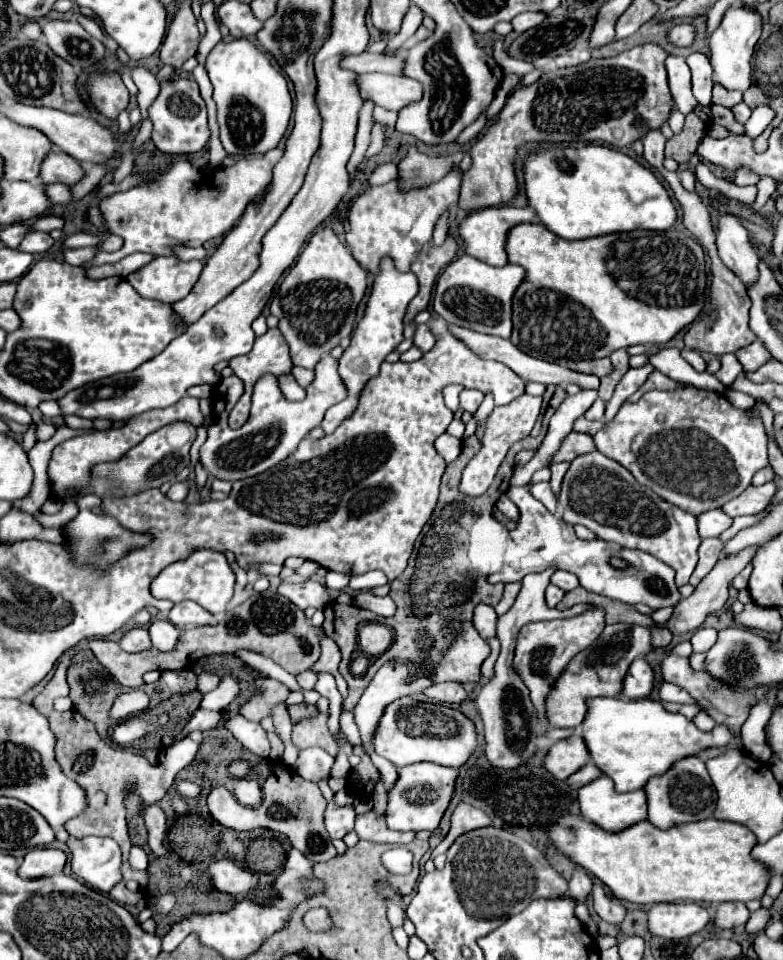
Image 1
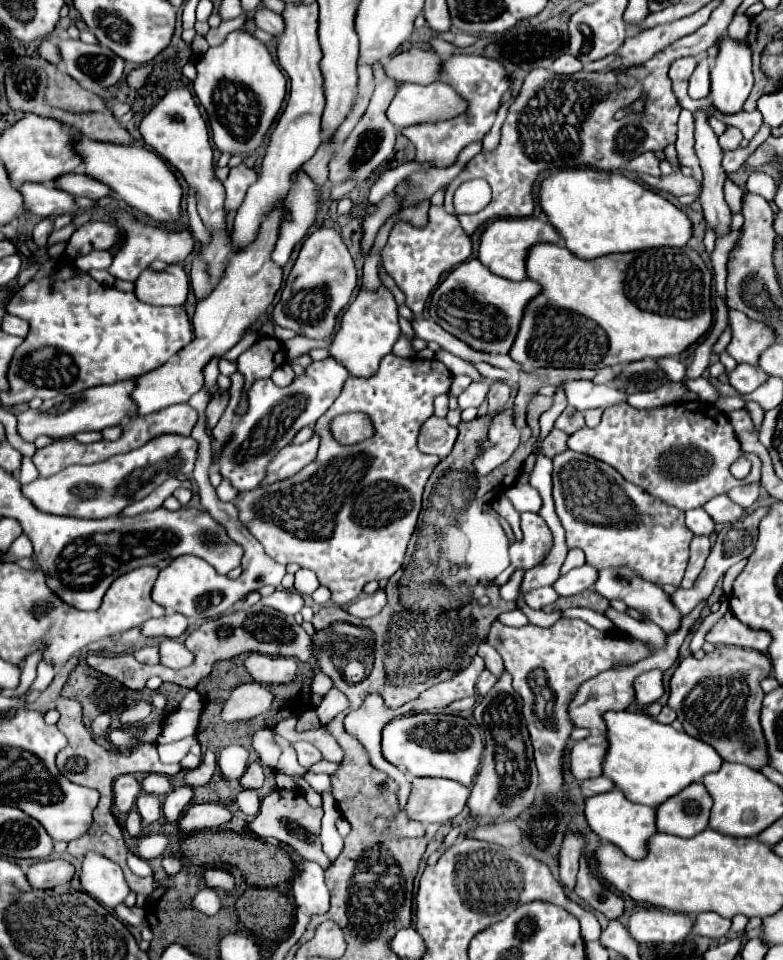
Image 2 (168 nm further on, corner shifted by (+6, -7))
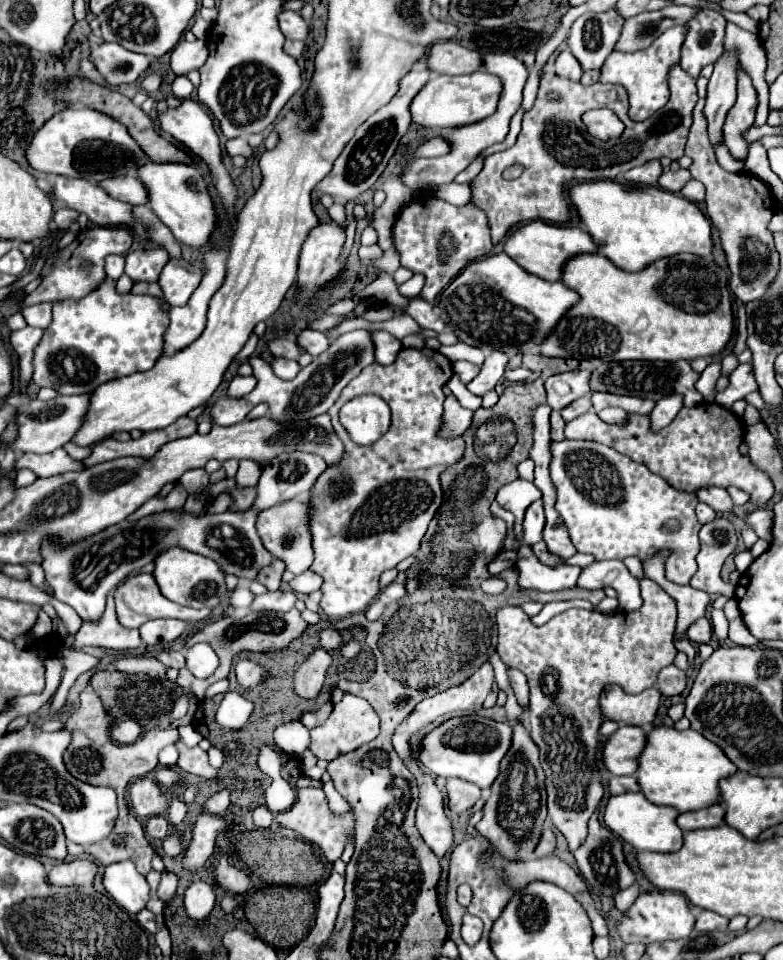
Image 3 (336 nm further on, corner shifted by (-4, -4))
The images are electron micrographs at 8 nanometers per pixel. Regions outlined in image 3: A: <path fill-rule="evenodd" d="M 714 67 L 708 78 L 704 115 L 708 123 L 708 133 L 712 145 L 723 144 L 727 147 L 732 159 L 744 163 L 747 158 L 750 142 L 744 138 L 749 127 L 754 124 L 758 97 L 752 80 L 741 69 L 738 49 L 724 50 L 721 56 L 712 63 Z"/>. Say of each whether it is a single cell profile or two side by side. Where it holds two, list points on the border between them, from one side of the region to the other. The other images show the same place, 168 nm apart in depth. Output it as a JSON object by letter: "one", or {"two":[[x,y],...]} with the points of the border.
{"A":{"two":[[740,68],[736,77],[734,102],[726,111],[721,128],[722,143]]}}

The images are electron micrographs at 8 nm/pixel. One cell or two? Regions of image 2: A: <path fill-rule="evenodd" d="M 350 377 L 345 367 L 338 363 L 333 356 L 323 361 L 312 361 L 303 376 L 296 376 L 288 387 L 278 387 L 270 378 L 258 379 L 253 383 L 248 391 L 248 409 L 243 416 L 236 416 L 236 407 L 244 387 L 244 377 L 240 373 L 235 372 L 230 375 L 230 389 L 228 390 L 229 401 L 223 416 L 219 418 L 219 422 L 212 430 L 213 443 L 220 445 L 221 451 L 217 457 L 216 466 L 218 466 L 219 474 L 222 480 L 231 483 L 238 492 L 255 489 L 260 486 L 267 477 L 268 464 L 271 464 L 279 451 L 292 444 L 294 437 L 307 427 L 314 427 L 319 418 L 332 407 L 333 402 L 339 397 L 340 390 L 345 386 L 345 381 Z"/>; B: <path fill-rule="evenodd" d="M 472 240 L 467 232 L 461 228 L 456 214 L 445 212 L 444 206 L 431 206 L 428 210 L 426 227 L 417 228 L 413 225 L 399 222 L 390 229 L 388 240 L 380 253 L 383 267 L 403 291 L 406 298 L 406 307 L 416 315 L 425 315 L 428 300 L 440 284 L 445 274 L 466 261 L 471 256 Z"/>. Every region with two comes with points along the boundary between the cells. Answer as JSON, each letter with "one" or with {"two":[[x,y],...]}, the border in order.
{"A":"one","B":"one"}

